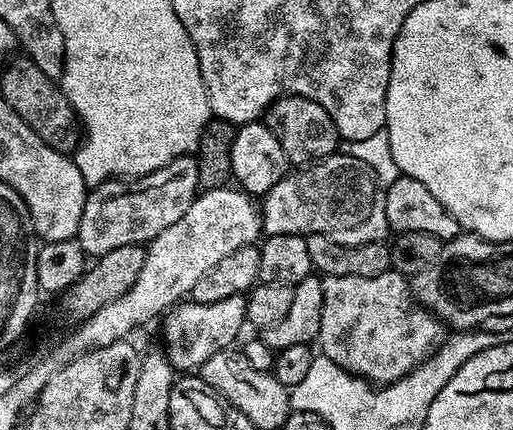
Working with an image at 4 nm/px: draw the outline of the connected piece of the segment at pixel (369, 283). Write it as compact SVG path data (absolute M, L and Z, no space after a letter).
M391 269L382 276L330 276L322 281L322 324L318 350L365 382L397 382L444 343L446 327L436 315L414 305L410 282Z

